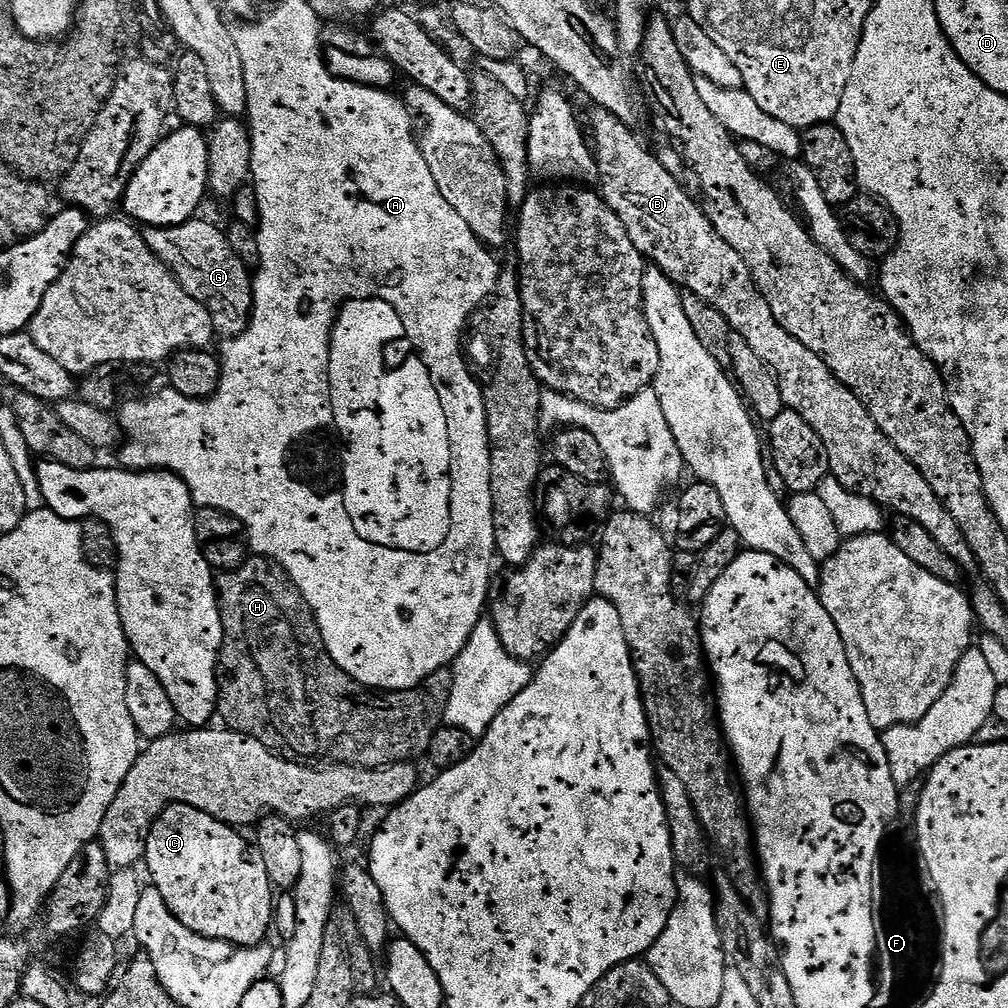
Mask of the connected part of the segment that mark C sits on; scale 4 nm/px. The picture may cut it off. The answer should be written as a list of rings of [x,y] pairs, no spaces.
[[[169,804],[167,810],[152,823],[152,829],[148,831],[148,839],[144,841],[143,863],[148,864],[148,872],[152,875],[151,887],[156,888],[158,894],[162,894],[162,898],[174,914],[174,918],[178,918],[178,922],[182,922],[182,926],[186,926],[186,930],[194,930],[194,934],[202,934],[211,940],[225,940],[226,943],[234,944],[238,948],[253,948],[254,945],[263,944],[269,939],[268,927],[272,924],[272,892],[274,893],[274,886],[266,874],[266,866],[262,863],[262,854],[256,848],[255,843],[248,841],[247,844],[236,832],[239,831],[233,825],[223,824],[221,820],[215,820],[213,816],[198,810],[194,806]]]

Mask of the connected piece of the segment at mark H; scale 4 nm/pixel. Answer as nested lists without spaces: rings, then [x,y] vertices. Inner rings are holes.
[[[253,555],[245,560],[244,565],[236,568],[233,572],[222,572],[215,577],[216,595],[220,601],[220,617],[224,627],[224,641],[220,643],[220,659],[216,662],[216,681],[218,682],[218,698],[216,699],[216,710],[221,720],[229,729],[236,730],[241,727],[240,719],[244,712],[264,712],[266,719],[272,723],[272,728],[297,752],[295,755],[312,756],[316,748],[324,756],[329,756],[329,761],[337,764],[353,764],[359,768],[384,768],[387,764],[403,764],[415,761],[415,756],[423,757],[430,746],[430,738],[444,724],[444,711],[450,702],[450,690],[452,689],[452,669],[451,667],[440,668],[434,674],[430,674],[416,688],[407,688],[401,692],[386,692],[383,690],[373,690],[359,684],[350,674],[341,670],[334,658],[326,650],[326,642],[320,633],[320,627],[316,621],[316,615],[310,610],[306,598],[298,590],[298,586],[286,574],[286,570],[275,560],[269,560],[266,556]]]

